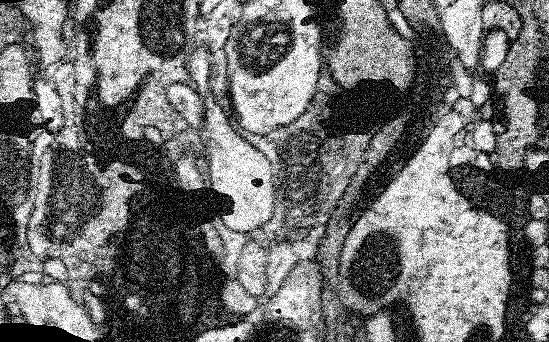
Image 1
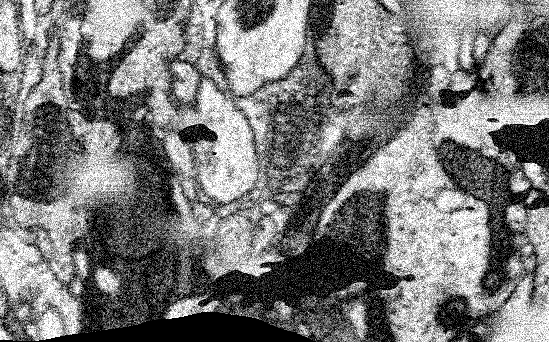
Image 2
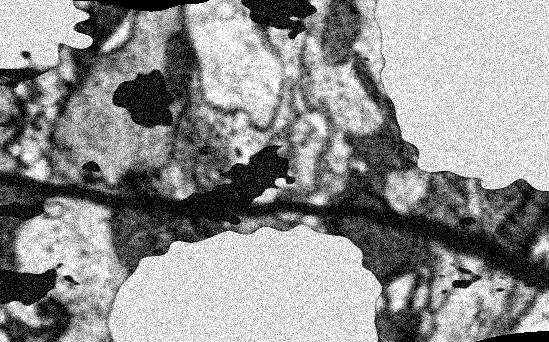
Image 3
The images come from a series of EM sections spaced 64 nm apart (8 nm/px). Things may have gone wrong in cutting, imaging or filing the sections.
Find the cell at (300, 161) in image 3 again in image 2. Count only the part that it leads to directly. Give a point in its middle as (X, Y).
(186, 79)

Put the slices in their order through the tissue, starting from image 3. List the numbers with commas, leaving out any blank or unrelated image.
3, 2, 1

